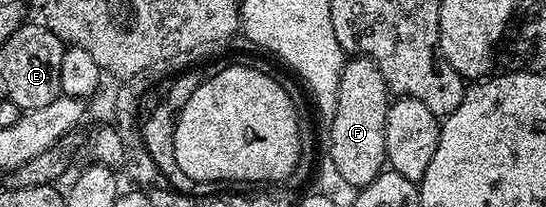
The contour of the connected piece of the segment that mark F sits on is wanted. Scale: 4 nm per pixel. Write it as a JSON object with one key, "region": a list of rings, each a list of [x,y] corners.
{"region":[[[353,56],[345,63],[339,76],[337,107],[329,126],[328,161],[339,168],[339,176],[355,187],[371,184],[386,169],[385,121],[391,95],[383,76],[373,61],[364,56]]]}

